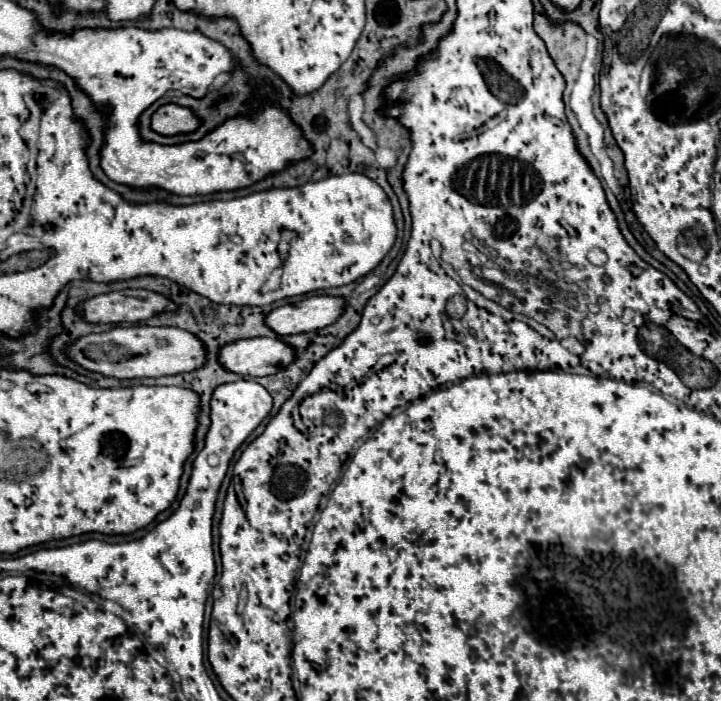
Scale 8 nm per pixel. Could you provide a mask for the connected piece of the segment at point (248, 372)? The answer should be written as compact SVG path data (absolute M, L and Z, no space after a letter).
M278 338L236 340L222 346L218 352L218 362L224 370L252 378L276 374L292 360L292 348Z

